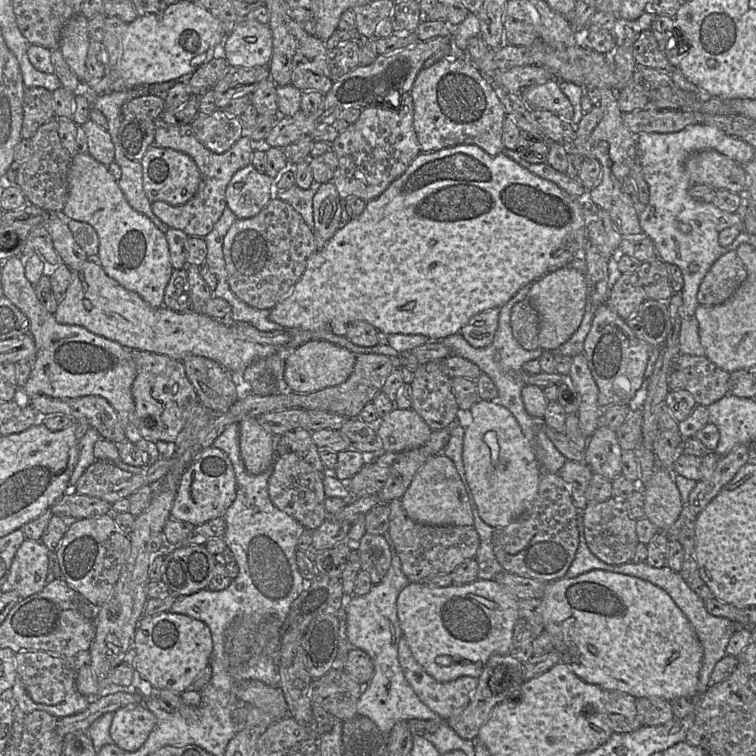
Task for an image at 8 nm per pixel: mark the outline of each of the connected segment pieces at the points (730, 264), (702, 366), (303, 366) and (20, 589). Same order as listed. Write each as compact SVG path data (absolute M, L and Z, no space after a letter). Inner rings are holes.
M736 250L719 257L703 278L697 301L703 306L716 306L727 301L746 280L746 269Z
M680 354L675 365L685 376L684 390L692 395L697 405L708 407L729 393L730 373L717 367L705 355Z
M310 340L285 358L284 379L291 392L309 394L345 382L353 372L356 355L325 340Z
M25 538L13 558L4 589L16 592L20 599L42 591L47 584L49 551L41 540Z

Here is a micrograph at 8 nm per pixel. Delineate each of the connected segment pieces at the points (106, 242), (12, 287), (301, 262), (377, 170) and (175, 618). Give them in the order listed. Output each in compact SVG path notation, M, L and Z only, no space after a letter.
M75 153L68 174L68 197L61 216L91 225L98 234L99 252L97 261L105 273L127 290L136 292L153 308L164 305L164 295L174 268L165 233L160 231L144 214L135 211L126 200L118 182L108 167L95 160L89 153Z
M11 257L2 263L1 284L3 295L28 317L30 335L36 346L30 376L20 390L28 397L45 395L57 399L74 399L100 396L116 410L126 439L134 444L140 441L142 436L138 430L131 391L137 374L132 355L134 349L93 334L82 326L59 324L54 315L39 302L35 286L25 276L25 266L20 257Z
M279 198L270 200L256 216L236 219L224 237L223 255L230 288L235 296L251 307L271 310L290 294L303 275L308 259L316 251L313 231L302 216L289 203Z
M406 92L399 98L401 100L395 100L395 103L392 101L391 108L363 109L358 120L340 132L332 142L332 150L338 159L332 182L341 199L356 196L368 202L377 198L405 173L411 162L421 153L413 124L411 92Z
M171 611L155 616L143 615L133 640L135 670L158 689L183 693L210 664L213 642L209 627L202 621Z

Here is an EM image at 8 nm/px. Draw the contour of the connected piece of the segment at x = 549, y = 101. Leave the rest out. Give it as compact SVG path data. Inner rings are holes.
M556 79L529 86L520 92L520 96L530 109L551 111L567 121L571 121L574 116L572 104Z

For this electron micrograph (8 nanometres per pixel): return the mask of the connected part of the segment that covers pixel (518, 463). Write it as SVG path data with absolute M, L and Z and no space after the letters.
M479 399L466 412L468 420L461 420L465 428L463 464L481 519L491 527L505 527L524 514L534 502L542 470L532 444L524 436L514 415L503 405L491 400Z

